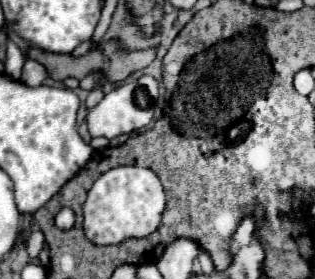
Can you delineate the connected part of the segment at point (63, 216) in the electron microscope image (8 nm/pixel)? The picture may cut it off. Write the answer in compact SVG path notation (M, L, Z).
M63 208L57 216L55 216L55 226L61 230L71 230L75 224L75 214L71 208Z

